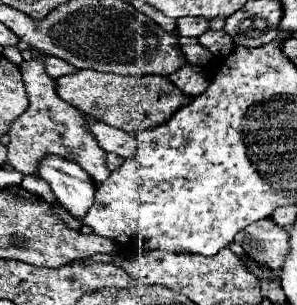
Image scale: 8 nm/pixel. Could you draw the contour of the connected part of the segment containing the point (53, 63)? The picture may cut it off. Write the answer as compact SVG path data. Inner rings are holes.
M32 52L32 56L42 60L44 68L46 68L46 74L48 74L48 76L52 76L52 78L60 78L60 76L66 76L66 74L76 72L76 70L74 70L74 66L70 66L68 62L64 62L64 60L60 60L60 58L56 58L56 56L46 56L46 54L42 54L42 52Z

